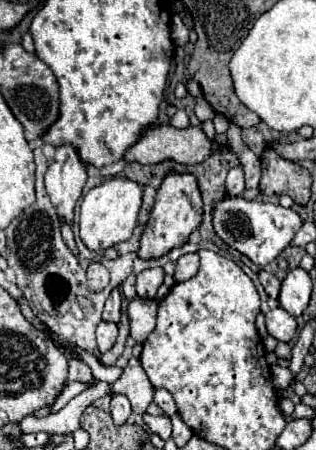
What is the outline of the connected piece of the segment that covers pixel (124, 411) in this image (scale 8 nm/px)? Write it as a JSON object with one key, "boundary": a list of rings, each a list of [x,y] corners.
{"boundary":[[[115,394],[111,400],[111,416],[115,424],[125,424],[127,418],[131,416],[131,404],[127,400],[127,396],[123,394]]]}

